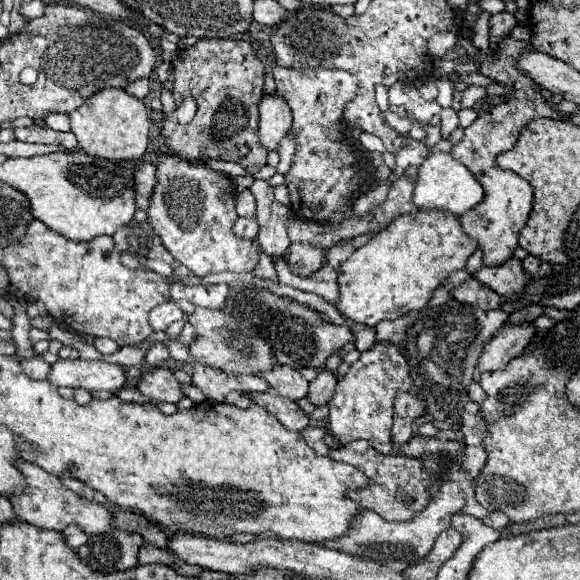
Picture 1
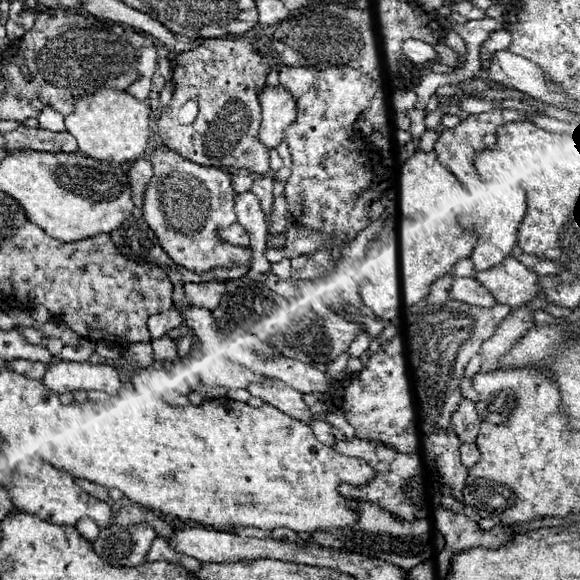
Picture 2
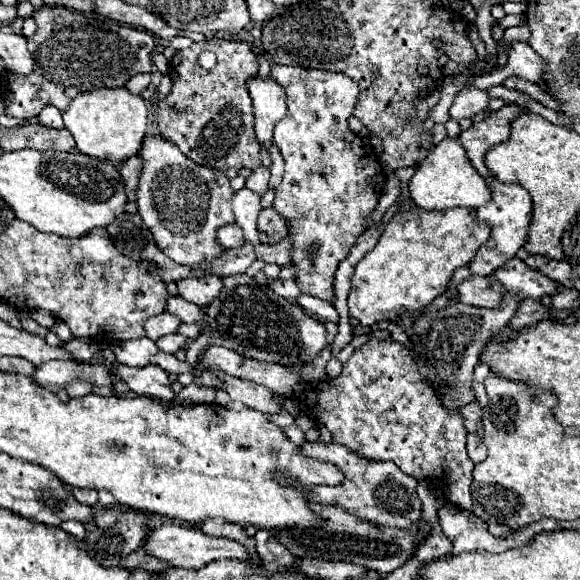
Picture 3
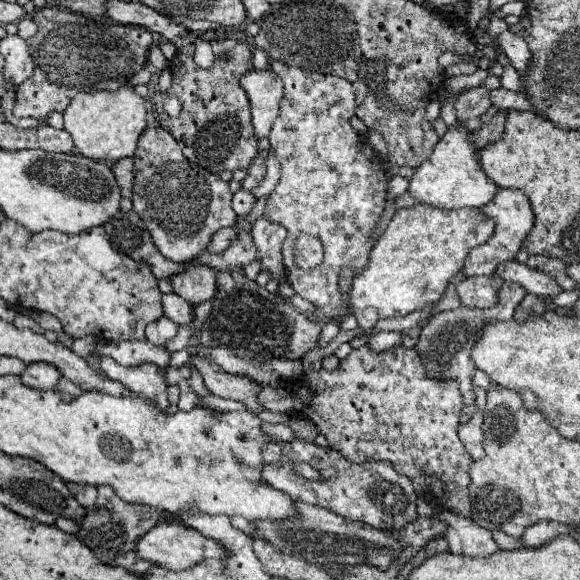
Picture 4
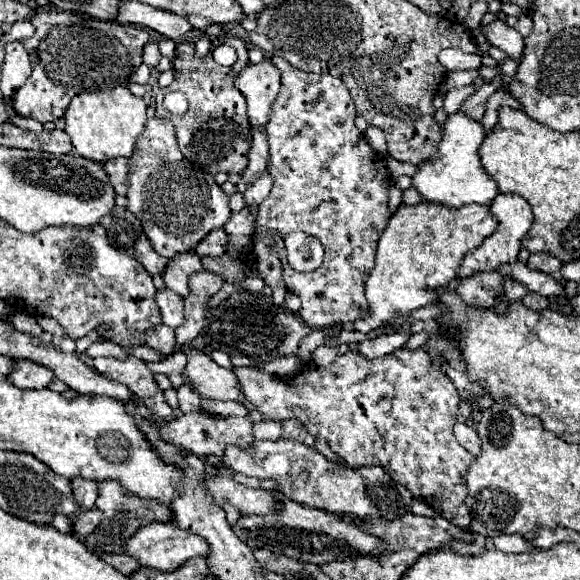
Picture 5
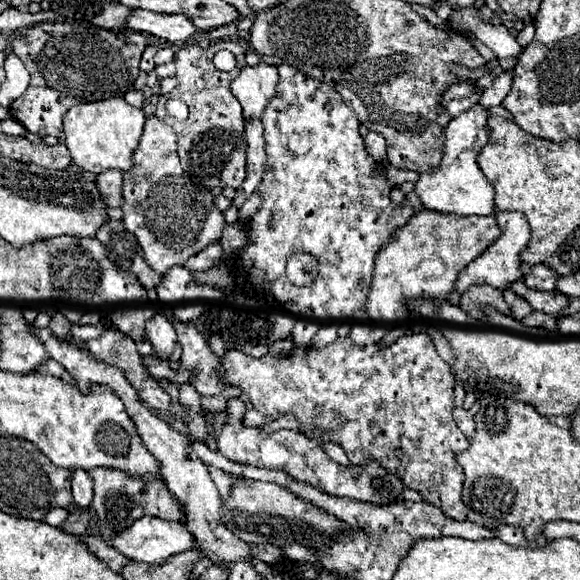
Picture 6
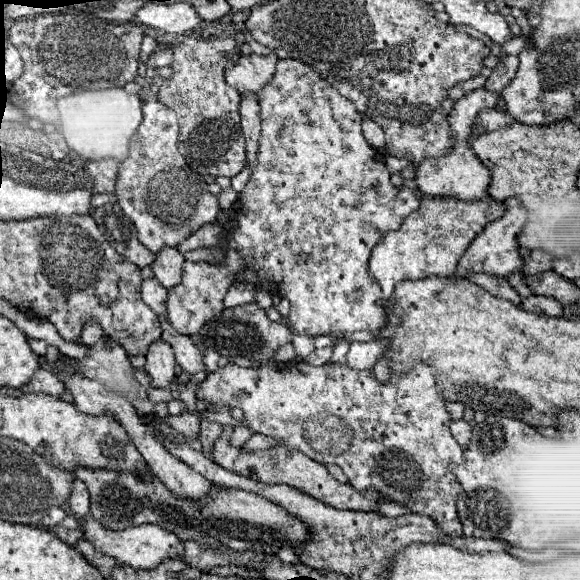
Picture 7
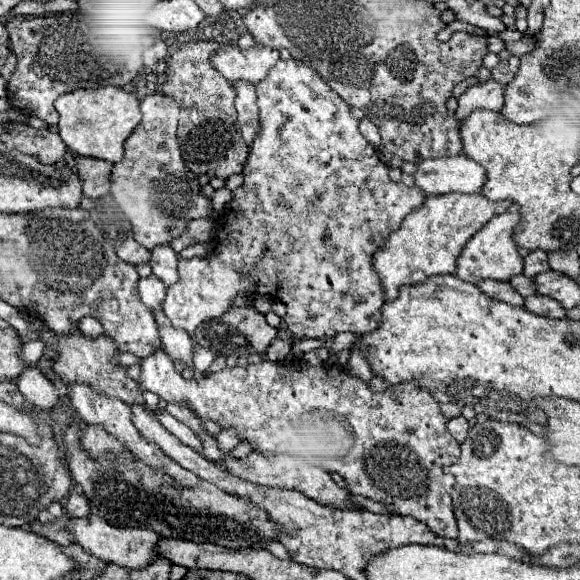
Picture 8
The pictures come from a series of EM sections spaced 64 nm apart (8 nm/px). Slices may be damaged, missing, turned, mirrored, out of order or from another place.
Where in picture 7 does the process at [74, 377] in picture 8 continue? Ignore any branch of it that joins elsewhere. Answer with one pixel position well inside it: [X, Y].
[108, 362]

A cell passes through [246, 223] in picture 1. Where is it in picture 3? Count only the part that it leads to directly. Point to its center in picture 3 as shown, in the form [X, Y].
[230, 237]

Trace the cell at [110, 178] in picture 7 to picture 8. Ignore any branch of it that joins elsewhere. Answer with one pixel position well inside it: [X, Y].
[96, 174]

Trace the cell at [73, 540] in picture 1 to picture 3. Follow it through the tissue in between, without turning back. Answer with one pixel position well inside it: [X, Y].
[72, 527]

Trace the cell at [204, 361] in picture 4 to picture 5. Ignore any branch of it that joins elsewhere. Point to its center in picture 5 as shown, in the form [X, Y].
[208, 377]

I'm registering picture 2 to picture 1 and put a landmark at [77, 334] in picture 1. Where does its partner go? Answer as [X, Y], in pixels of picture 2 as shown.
[79, 336]

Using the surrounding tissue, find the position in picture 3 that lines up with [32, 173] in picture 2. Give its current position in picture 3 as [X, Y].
[32, 171]

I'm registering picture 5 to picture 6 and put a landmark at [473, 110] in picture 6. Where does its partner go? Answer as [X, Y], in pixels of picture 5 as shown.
[473, 100]

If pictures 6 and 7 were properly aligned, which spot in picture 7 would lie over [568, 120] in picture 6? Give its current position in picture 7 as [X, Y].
[568, 109]

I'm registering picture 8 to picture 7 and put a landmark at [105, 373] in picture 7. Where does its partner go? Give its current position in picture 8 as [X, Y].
[105, 373]

